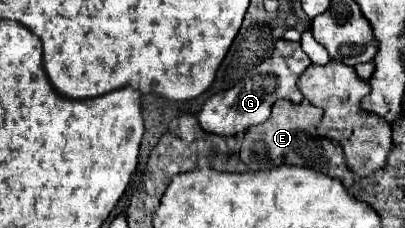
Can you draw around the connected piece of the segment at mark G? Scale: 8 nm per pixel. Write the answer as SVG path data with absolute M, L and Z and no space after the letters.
M279 40L277 46L275 46L275 52L271 54L271 58L263 60L259 66L249 70L247 76L237 86L233 86L227 92L211 96L203 104L201 112L197 114L199 126L209 134L237 136L237 134L243 134L251 126L263 124L271 116L271 106L279 98L287 98L295 104L303 102L303 94L297 88L297 80L309 66L311 66L311 60L301 50L301 44L289 42L289 40Z

